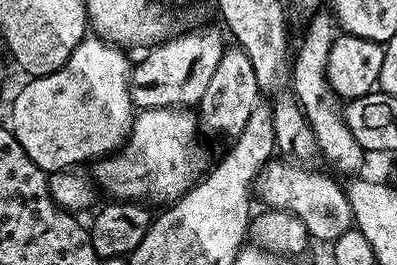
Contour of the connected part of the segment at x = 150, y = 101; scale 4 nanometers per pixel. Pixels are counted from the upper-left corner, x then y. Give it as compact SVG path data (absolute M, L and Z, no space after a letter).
M221 28L218 29L198 29L195 33L179 32L168 41L162 41L159 45L153 46L150 53L142 62L135 64L130 71L130 101L139 110L159 109L160 107L194 107L198 100L204 95L208 88L208 83L212 80L212 74L216 71L217 64L220 63L222 52L228 45L222 42Z

